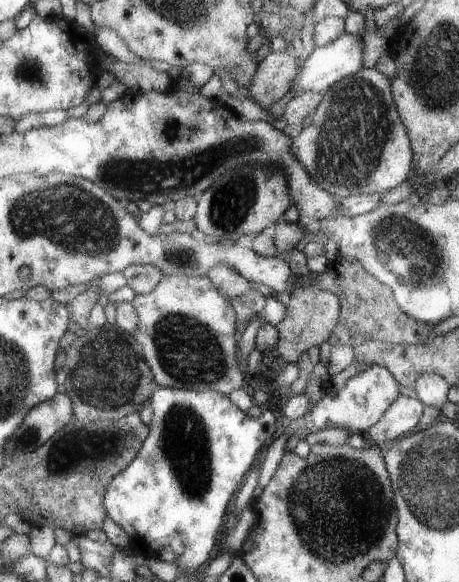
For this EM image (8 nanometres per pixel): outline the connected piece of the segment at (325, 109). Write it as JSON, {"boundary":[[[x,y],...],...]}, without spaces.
{"boundary":[[[362,68],[331,84],[308,120],[300,125],[299,134],[291,138],[289,154],[303,164],[315,186],[335,199],[386,192],[410,178],[413,154],[405,128],[391,102],[389,78],[374,68]]]}

